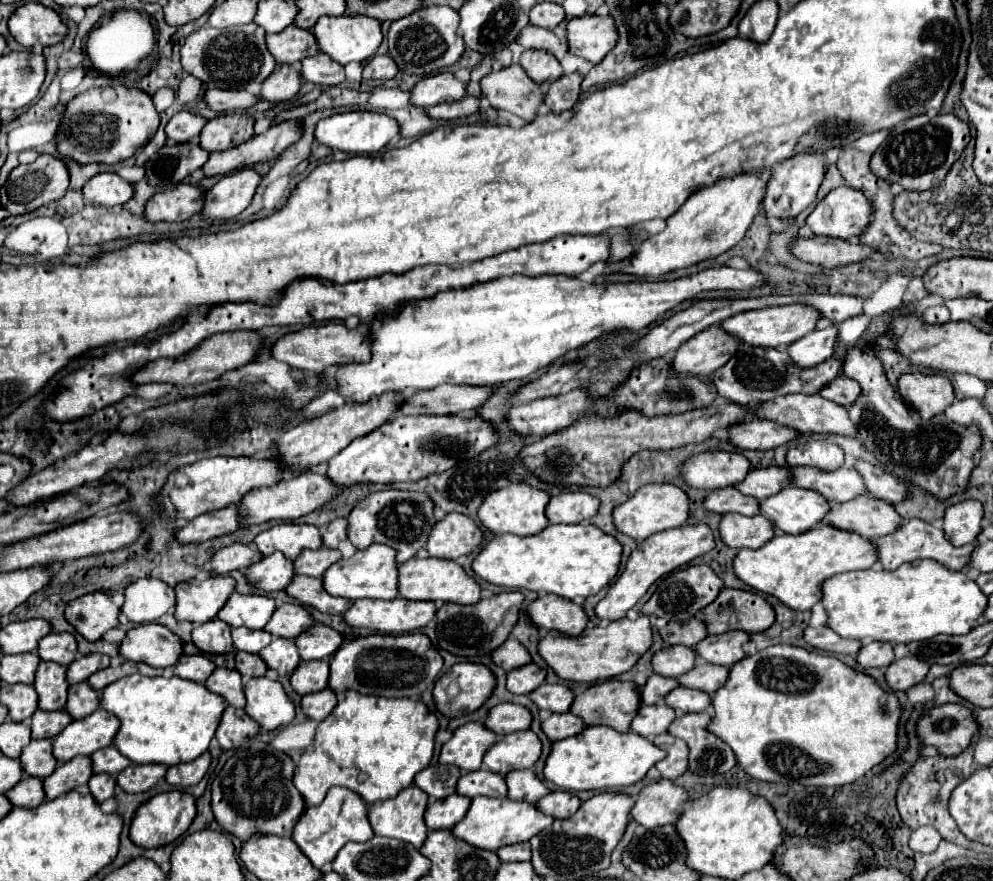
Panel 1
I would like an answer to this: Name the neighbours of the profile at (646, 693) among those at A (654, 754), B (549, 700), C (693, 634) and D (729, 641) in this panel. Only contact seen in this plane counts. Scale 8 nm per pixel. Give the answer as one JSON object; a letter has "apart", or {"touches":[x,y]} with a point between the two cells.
{"A":"apart","B":"apart","C":"apart","D":"apart"}

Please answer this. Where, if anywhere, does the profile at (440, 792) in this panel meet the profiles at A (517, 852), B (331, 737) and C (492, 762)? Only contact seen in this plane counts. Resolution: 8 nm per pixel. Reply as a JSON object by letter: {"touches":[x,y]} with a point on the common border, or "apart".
{"A":"apart","B":{"touches":[417,773]},"C":"apart"}

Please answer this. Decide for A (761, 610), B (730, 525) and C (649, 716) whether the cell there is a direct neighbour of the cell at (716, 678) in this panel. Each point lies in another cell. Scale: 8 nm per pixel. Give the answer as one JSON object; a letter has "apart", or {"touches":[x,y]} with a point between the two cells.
{"A":"apart","B":"apart","C":"apart"}

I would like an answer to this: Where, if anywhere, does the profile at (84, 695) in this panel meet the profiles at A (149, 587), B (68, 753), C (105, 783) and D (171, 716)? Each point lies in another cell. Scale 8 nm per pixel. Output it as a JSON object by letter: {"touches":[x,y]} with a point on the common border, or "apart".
{"A":"apart","B":{"touches":[86,715]},"C":"apart","D":{"touches":[98,700]}}

